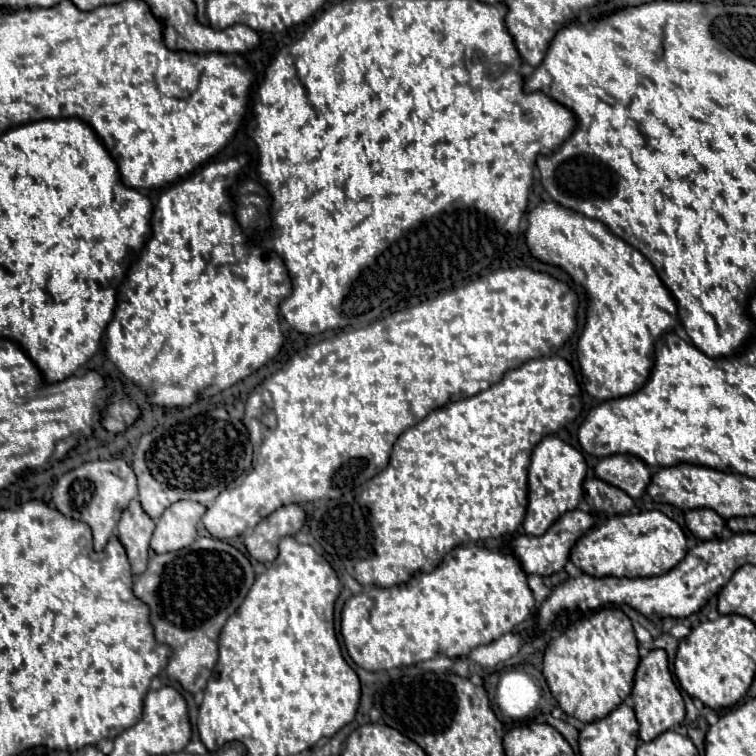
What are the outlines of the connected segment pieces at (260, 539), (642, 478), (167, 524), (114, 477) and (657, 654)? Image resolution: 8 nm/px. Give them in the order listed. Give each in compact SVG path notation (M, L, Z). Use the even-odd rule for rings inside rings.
M299 504L283 506L275 510L271 516L263 518L253 532L243 534L243 544L247 552L257 562L273 562L277 556L277 544L283 536L293 536L301 530L305 522L305 512Z
M617 454L599 460L595 466L595 476L611 486L625 490L631 498L639 498L649 484L651 472L639 458Z
M179 500L171 504L157 520L151 538L151 550L155 554L163 554L163 552L175 552L189 546L197 536L197 524L203 512L205 508L197 502Z
M115 457L115 460L85 462L85 466L79 466L63 474L53 488L51 502L55 510L59 510L63 516L89 524L93 532L93 546L97 552L101 552L109 542L109 538L115 534L115 526L121 518L123 508L127 508L127 504L135 496L137 496L137 480L133 470L123 462L123 459Z
M651 650L645 658L641 658L637 670L635 670L635 682L633 682L633 710L639 722L639 736L643 742L651 742L655 736L679 726L685 718L685 704L681 698L681 692L677 690L673 676L669 672L669 662L665 650Z

